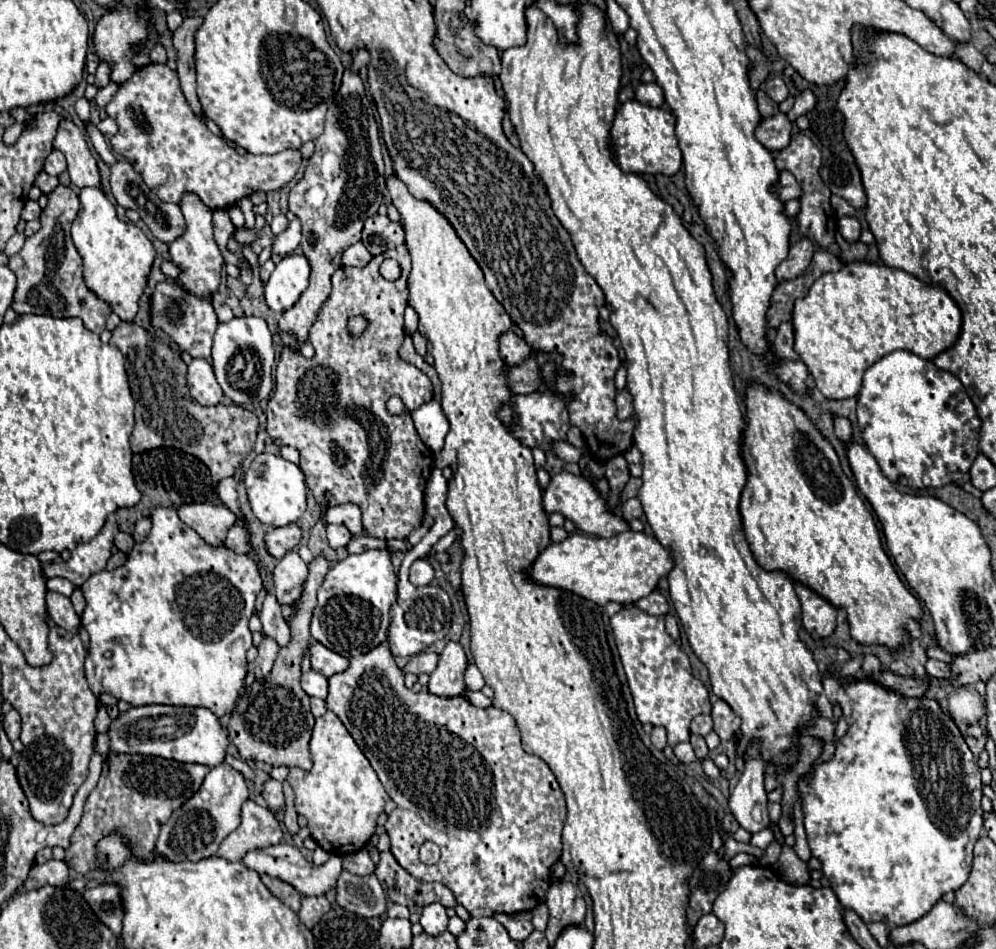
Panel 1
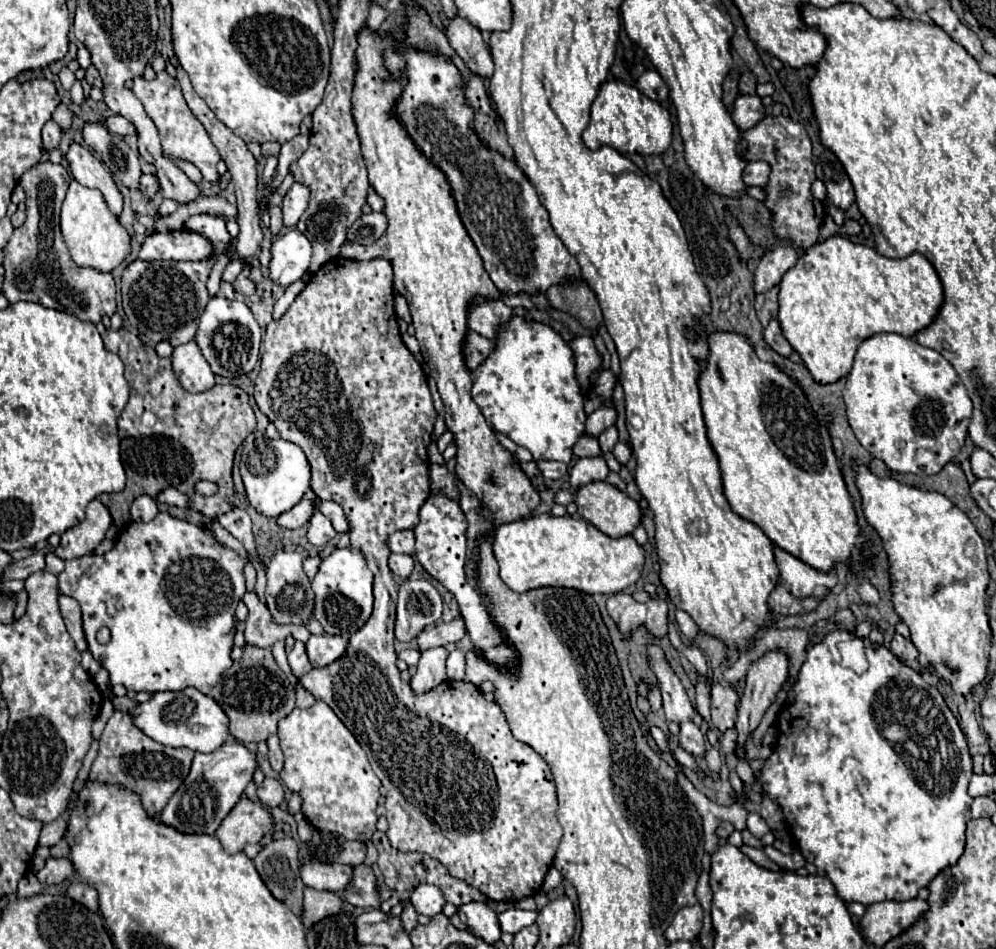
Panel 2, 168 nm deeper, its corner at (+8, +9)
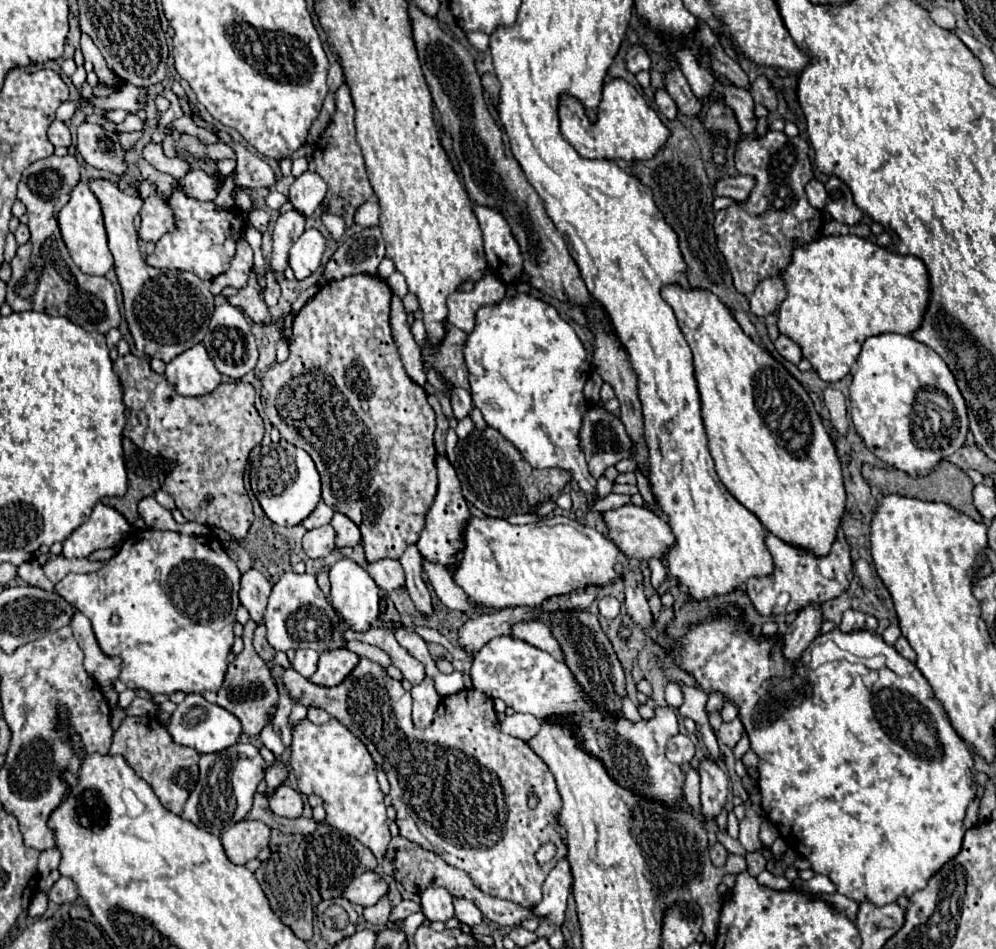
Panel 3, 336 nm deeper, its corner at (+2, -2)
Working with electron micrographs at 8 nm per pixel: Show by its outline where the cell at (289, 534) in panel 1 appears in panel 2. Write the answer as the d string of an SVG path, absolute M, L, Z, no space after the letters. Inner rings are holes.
M301 499L293 509L277 517L277 525L285 529L299 529L311 519L311 515L313 515L313 503L309 499Z

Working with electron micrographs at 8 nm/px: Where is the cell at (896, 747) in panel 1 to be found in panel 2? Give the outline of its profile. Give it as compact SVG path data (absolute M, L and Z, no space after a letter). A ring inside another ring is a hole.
M835 631L831 635L825 637L823 643L817 643L809 649L807 659L797 675L797 683L791 691L791 705L785 707L779 713L779 743L775 753L765 761L763 771L763 789L767 785L767 793L769 797L779 803L779 807L783 809L785 821L789 825L789 829L793 831L799 851L803 853L803 857L813 863L819 873L821 869L825 871L825 875L831 879L831 883L835 885L835 891L839 895L841 901L851 903L863 903L873 905L879 901L909 901L915 899L921 887L927 887L943 869L955 865L955 861L959 861L959 857L963 855L965 849L965 825L971 819L969 811L971 811L971 803L973 797L967 793L967 785L969 779L973 775L973 765L971 765L971 755L967 749L967 741L965 735L961 733L957 719L953 717L951 709L945 705L939 689L935 685L929 685L917 671L909 669L907 665L903 665L887 647L873 647L869 641L865 641L865 655L869 659L869 667L867 671L863 671L861 675L843 667L839 663L839 649L837 643L843 641L847 637L845 631Z

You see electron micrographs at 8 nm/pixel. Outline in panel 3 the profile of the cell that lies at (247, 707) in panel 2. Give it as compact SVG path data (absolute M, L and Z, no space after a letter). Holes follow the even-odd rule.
M249 620L245 624L245 632L243 632L243 642L245 642L245 648L241 654L235 656L233 662L229 662L227 666L227 674L225 674L225 680L221 684L221 688L217 692L203 692L203 698L229 710L231 714L235 714L239 720L241 720L241 726L243 726L243 732L247 736L255 736L255 734L261 734L265 722L267 722L267 716L271 712L273 706L277 706L279 702L279 694L277 694L277 686L273 684L271 680L271 672L269 668L265 666L265 662L259 658L259 654L253 650L253 630L255 630L257 624L253 624L253 620Z

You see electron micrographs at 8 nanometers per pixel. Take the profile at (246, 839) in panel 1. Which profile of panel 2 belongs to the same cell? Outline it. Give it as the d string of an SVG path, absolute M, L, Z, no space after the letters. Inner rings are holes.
M241 797L231 813L221 821L215 837L227 853L239 853L247 843L259 843L273 829L269 809L259 801Z

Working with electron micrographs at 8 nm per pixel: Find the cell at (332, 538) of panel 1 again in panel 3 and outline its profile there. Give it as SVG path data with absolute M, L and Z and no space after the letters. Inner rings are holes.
M331 524L307 530L303 536L303 550L309 558L323 558L335 550L335 532Z

